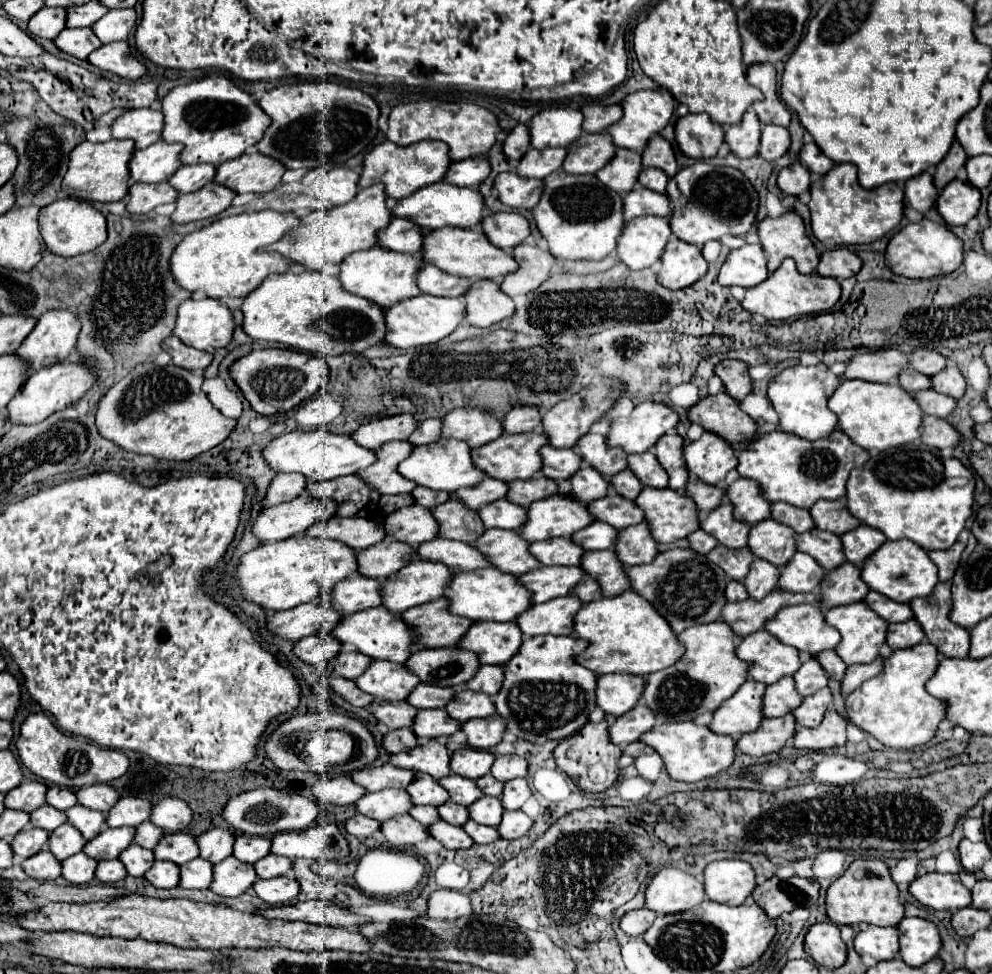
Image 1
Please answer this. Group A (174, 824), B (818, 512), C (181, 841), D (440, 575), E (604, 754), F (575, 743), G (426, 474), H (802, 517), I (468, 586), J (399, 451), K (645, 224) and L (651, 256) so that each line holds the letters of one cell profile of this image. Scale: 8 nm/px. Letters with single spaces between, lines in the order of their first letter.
A
B
C
D
E F
G
H
I
J
K L

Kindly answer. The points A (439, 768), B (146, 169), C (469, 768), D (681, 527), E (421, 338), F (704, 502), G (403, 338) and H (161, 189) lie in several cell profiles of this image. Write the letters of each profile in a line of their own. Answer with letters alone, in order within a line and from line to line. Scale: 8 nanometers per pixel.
A
B
C
D
E G
F
H

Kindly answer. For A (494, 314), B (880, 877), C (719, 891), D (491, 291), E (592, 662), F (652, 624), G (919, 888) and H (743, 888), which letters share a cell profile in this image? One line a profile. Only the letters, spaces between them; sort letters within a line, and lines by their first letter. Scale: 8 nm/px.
A D
B
C H
E F
G

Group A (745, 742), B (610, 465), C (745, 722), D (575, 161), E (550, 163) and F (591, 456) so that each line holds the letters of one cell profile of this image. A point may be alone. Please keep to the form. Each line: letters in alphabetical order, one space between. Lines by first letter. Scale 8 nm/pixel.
A
B F
C
D
E

